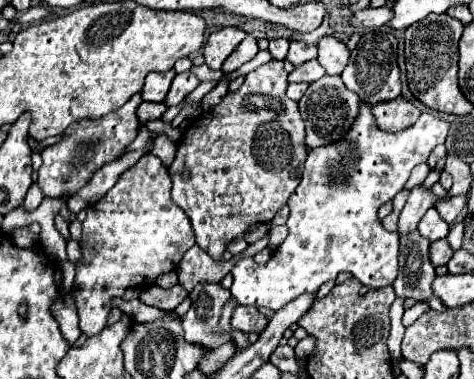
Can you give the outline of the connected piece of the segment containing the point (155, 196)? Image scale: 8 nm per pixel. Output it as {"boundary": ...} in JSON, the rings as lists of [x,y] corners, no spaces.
{"boundary":[[[153,153],[143,155],[131,169],[127,169],[113,189],[107,195],[87,209],[87,219],[83,221],[83,235],[81,235],[81,251],[83,261],[77,265],[75,275],[75,305],[79,311],[79,325],[81,331],[91,337],[97,335],[105,327],[107,313],[111,311],[111,299],[121,297],[127,287],[147,287],[153,285],[155,279],[167,271],[175,271],[183,253],[195,245],[193,227],[189,217],[181,207],[177,207],[171,199],[171,179],[169,171],[161,163],[159,157]]]}

